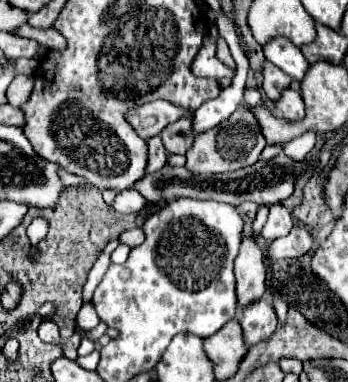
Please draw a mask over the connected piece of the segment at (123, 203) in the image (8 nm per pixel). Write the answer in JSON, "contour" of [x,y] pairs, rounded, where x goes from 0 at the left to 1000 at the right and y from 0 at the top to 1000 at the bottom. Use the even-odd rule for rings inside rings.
{"contour":[[[368,492],[368,497],[345,503],[345,508],[333,513],[333,524],[322,529],[322,545],[328,545],[333,555],[351,555],[351,560],[402,555],[414,539],[420,539],[420,524],[408,518],[408,508],[391,508],[385,492]]]}

